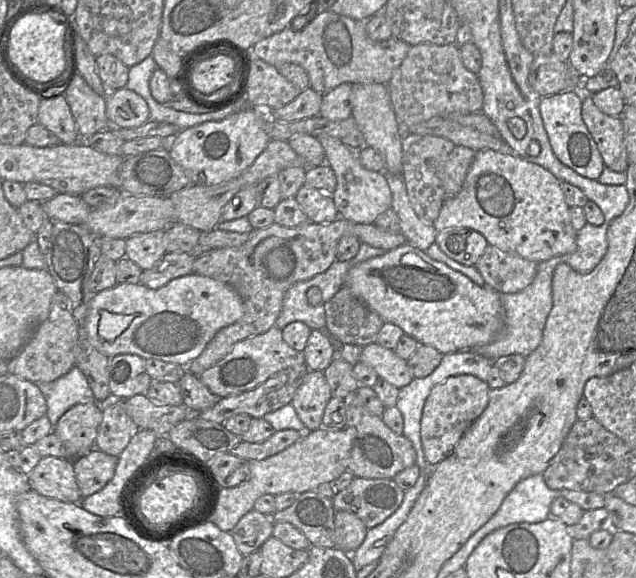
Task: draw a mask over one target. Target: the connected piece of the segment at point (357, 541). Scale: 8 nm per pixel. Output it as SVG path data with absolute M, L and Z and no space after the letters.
M338 511L335 515L335 531L336 548L352 554L364 542L368 528L354 513Z

